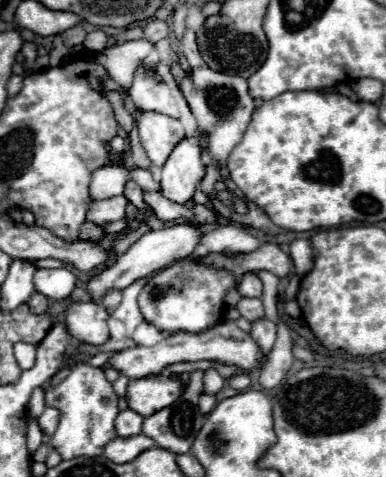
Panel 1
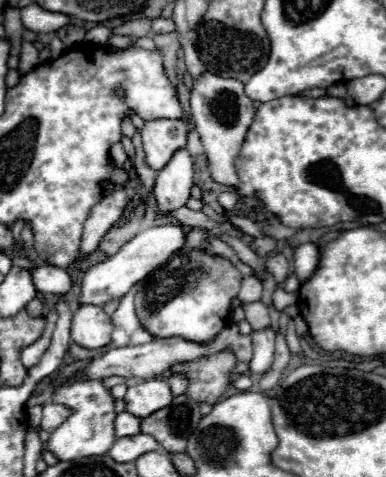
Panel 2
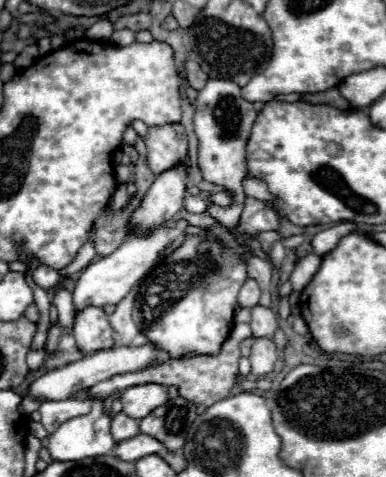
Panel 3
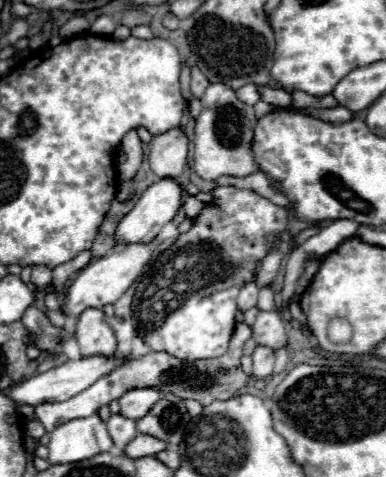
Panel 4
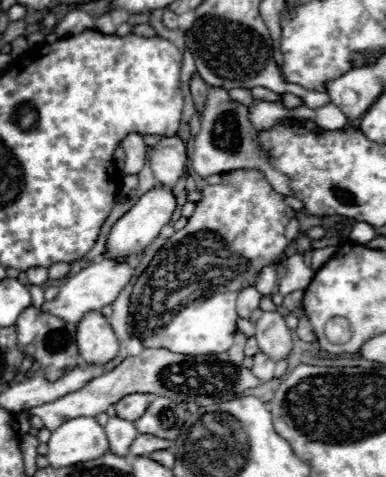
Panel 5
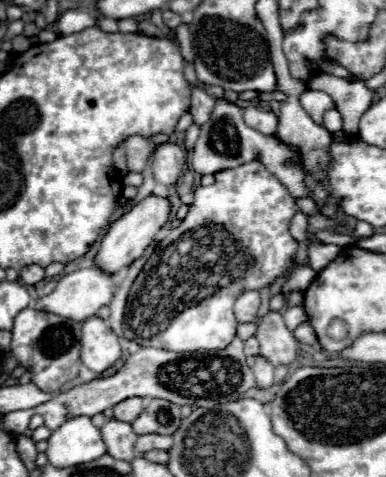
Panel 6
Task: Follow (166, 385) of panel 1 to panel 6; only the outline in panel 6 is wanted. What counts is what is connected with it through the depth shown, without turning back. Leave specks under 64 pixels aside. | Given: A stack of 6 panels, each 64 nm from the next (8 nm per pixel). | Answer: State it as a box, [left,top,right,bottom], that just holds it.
[114,396,144,422]

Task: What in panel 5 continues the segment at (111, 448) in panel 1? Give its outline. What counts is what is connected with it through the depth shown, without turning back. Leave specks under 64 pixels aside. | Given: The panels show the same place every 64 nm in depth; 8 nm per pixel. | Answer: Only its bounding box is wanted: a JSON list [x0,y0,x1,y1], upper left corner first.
[130,434,170,456]

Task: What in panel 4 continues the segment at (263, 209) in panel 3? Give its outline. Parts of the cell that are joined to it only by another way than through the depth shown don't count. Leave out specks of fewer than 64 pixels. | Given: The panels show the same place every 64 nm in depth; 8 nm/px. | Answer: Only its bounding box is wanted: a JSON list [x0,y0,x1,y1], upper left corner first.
[132,186,288,360]

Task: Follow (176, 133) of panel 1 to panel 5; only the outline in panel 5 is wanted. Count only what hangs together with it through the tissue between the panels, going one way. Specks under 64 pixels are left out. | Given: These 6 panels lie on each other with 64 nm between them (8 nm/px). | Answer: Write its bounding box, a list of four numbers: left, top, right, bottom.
[150,136,188,186]

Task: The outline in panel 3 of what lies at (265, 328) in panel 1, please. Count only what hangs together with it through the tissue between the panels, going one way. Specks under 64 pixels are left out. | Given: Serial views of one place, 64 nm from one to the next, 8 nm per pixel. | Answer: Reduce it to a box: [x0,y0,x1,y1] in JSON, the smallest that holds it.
[250,338,278,376]

